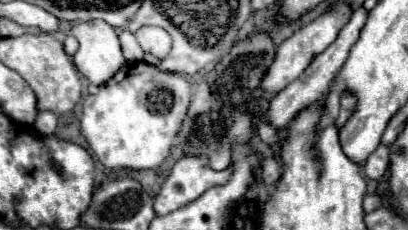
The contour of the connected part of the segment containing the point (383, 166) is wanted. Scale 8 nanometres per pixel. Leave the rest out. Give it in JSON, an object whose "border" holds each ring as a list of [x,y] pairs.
{"border":[[[380,145],[380,147],[368,157],[368,161],[366,161],[366,165],[364,165],[366,177],[378,181],[378,179],[386,173],[386,169],[388,169],[388,153],[390,153],[390,147],[388,147],[388,145]]]}

